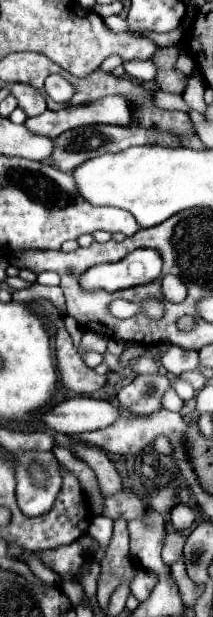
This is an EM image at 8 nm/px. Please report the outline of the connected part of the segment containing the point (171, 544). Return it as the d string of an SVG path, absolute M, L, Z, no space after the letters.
M179 533L167 534L162 549L162 559L167 565L171 565L182 556L185 542L186 538Z

